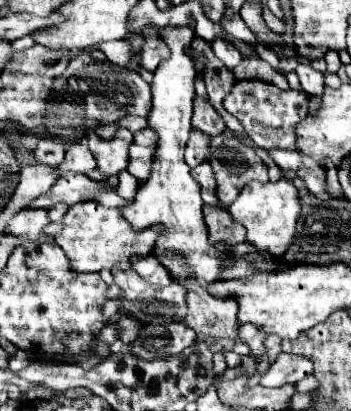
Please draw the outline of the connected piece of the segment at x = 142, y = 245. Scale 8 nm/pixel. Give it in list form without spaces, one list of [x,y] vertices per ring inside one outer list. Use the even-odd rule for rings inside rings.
[[[82,201],[72,205],[66,215],[50,223],[44,233],[52,235],[56,243],[64,249],[64,253],[70,259],[70,265],[76,273],[94,273],[102,269],[132,269],[132,255],[150,255],[154,251],[156,239],[162,235],[162,225],[152,225],[148,229],[136,231],[128,223],[126,217],[122,217],[120,209],[108,209],[96,201]]]

